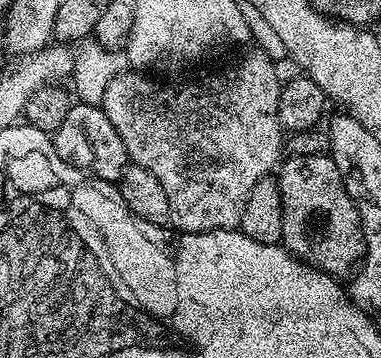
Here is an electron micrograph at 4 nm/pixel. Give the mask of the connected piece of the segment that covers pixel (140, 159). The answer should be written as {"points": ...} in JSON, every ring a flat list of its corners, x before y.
{"points":[[248,53,237,65,230,66,225,73,214,74,212,81,206,82,205,85,184,85,181,89,175,89,172,85,163,85,160,81,151,81,148,78,151,76,144,71,127,72,117,72,116,77,106,87,102,108,106,119,110,119,110,123,114,123,114,131,118,131,118,135,122,135,122,143,126,143,129,162,150,171,150,174,162,183,162,188,166,191,166,197,169,200,171,224,182,233,213,233,223,229,239,229,242,207,246,207,246,199,250,195,250,191,254,191,254,183,258,183,258,179,269,176,281,164,282,150,286,145,286,137,280,128,280,120,276,114,282,83,274,75,273,58,267,57,264,53]]}

